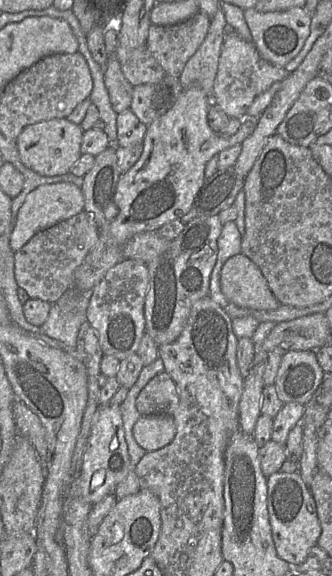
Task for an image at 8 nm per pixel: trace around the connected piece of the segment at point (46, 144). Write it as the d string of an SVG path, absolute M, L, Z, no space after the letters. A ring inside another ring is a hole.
M54 118L26 126L16 139L22 163L42 176L64 175L80 158L84 131L67 118Z

